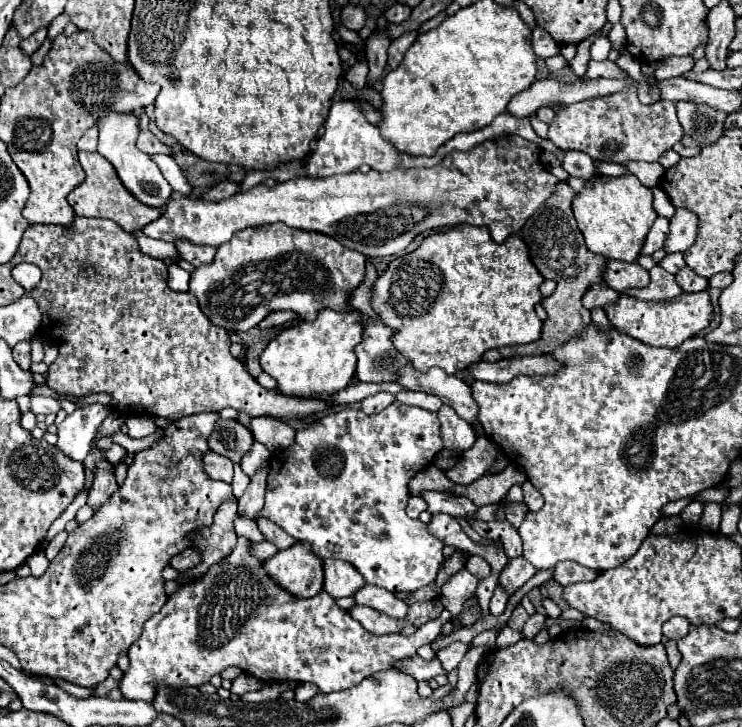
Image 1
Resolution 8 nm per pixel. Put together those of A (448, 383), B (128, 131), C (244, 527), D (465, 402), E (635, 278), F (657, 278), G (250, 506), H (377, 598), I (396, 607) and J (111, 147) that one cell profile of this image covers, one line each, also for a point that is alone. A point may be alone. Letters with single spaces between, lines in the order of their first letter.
A D
B J
C
E
F
G
H I

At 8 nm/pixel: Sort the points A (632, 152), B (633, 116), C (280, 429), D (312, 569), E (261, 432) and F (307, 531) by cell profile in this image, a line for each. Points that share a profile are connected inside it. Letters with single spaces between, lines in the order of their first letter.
A B
C E
D
F

